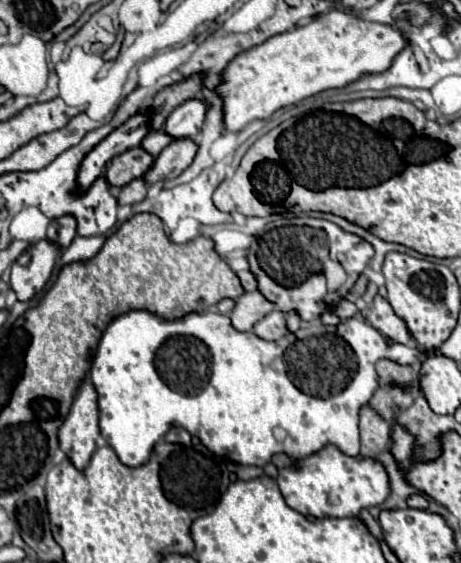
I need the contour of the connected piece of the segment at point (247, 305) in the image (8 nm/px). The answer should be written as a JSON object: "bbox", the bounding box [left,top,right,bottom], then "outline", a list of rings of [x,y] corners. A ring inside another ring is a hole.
{"bbox":[228,291,276,331],"outline":[[[252,291],[252,293],[244,293],[242,297],[236,299],[236,305],[228,313],[228,317],[230,317],[234,329],[250,331],[256,321],[260,321],[264,315],[268,315],[274,309],[276,309],[276,305],[266,301],[262,297],[262,293],[258,297],[258,291]],[[258,305],[260,305],[260,309],[258,309]]]}

